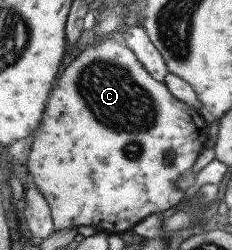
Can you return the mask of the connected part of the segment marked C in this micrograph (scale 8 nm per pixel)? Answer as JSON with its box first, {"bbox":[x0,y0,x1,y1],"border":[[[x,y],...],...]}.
{"bbox":[27,36,205,234],"border":[[[107,36],[107,38],[97,39],[94,45],[87,47],[83,52],[77,55],[70,63],[69,68],[63,71],[59,78],[57,86],[54,86],[50,94],[50,100],[46,112],[42,118],[42,124],[33,134],[31,152],[28,156],[27,170],[32,176],[32,180],[39,186],[41,192],[45,195],[47,202],[52,210],[54,225],[60,228],[79,228],[79,226],[92,226],[96,231],[107,234],[123,234],[133,230],[142,220],[151,215],[158,215],[161,212],[167,212],[175,208],[179,202],[184,204],[187,194],[178,187],[178,178],[183,173],[191,171],[191,166],[195,158],[200,156],[199,152],[203,150],[203,142],[199,140],[199,130],[205,130],[204,118],[197,114],[197,110],[175,98],[167,84],[156,79],[150,70],[141,62],[135,51],[125,43],[120,36]]]}

